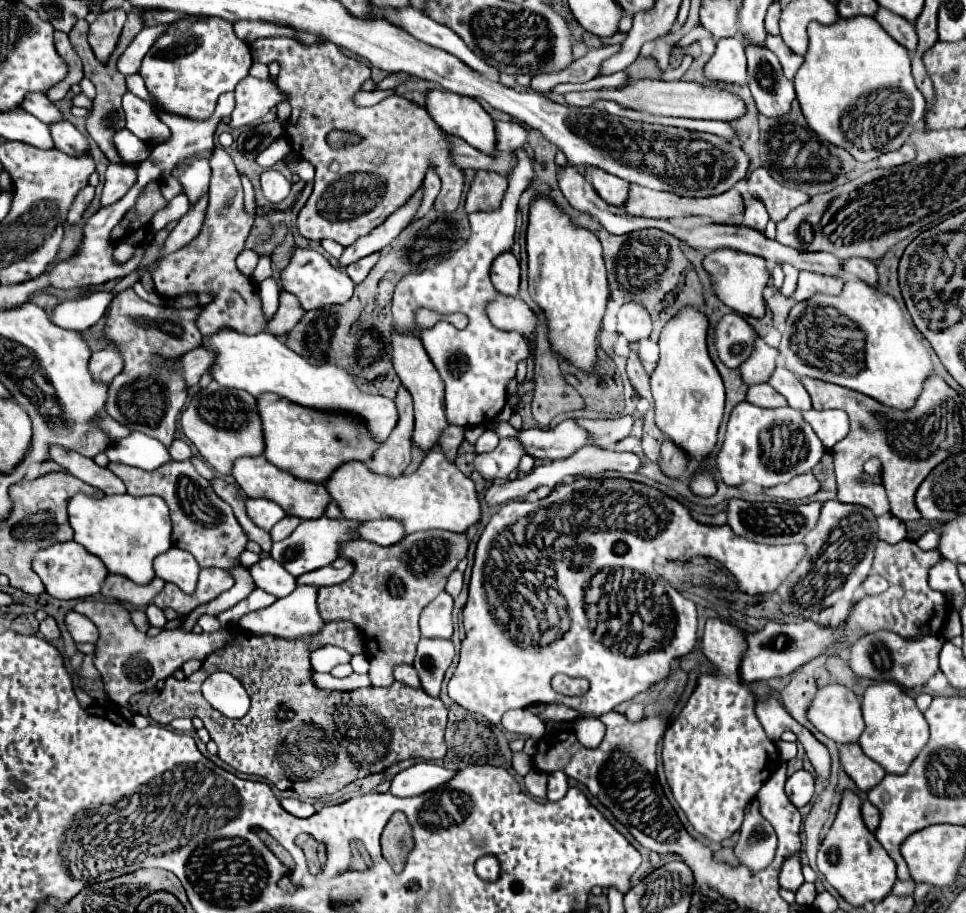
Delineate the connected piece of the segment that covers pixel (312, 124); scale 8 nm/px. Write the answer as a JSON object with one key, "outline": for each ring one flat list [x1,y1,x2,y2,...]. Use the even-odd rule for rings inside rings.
{"outline":[[266,37,256,39,250,47,254,61,266,65,276,61,280,65,278,85,284,93,290,93,292,105,286,137,292,149,316,167,314,191,298,215,302,237,312,241,332,239,342,247,352,245,406,205,420,189,430,167,438,171,442,181,442,191,434,203,436,209,456,211,466,179,452,161,444,133,424,107,398,95,386,97,374,107,356,107,352,95,360,89,360,83,370,79,370,67,342,55,334,43,304,47,292,37],[330,131,354,131,360,141,334,149,328,145]]}

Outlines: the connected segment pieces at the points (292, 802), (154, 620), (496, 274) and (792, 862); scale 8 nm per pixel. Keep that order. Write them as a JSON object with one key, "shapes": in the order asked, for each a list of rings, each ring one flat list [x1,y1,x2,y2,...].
{"shapes":[[[292,797,292,799,282,799,280,805,282,805,290,815,300,817,300,819,306,819,306,817,310,817,310,815,316,813,314,805,304,803,304,801,300,801,300,799,294,799,294,797]],[[148,605,146,607,146,615,148,615,148,621,150,621,150,625,154,625,154,627,164,627,166,625,166,617,162,617,164,613,162,613,162,609,158,609,156,605]],[[508,251,502,253,498,259,494,259,490,267,490,279,496,287,496,291,504,295,518,295,518,285,520,285,520,263,518,259]],[[800,853,790,855,790,857,782,863,778,881,780,881,780,887,790,889,790,891,798,891,798,887,804,883,802,863,800,863]]]}

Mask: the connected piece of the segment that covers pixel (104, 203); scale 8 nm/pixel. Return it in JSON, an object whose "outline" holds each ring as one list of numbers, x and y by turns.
{"outline":[[136,163,110,165,106,171,106,183,100,197,100,207,108,207,120,201,126,195,126,191,136,183,136,173,138,173]]}

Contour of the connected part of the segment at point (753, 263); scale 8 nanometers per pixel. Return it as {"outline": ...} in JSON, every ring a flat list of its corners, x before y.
{"outline":[[716,249,708,253,702,261,704,271,710,275,714,295,732,311,746,317,764,317,764,297,762,291,770,279,766,271,766,263,762,257,754,257,748,253,740,253,734,249]]}

